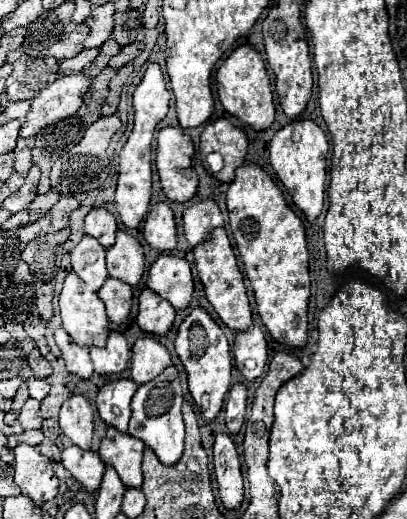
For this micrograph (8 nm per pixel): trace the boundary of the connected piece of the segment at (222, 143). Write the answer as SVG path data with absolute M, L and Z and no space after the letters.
M224 117L216 119L212 125L208 125L200 137L202 159L212 151L218 151L224 157L224 169L214 175L222 183L234 181L234 171L244 163L246 147L248 147L248 139L246 139L244 131L234 127Z

